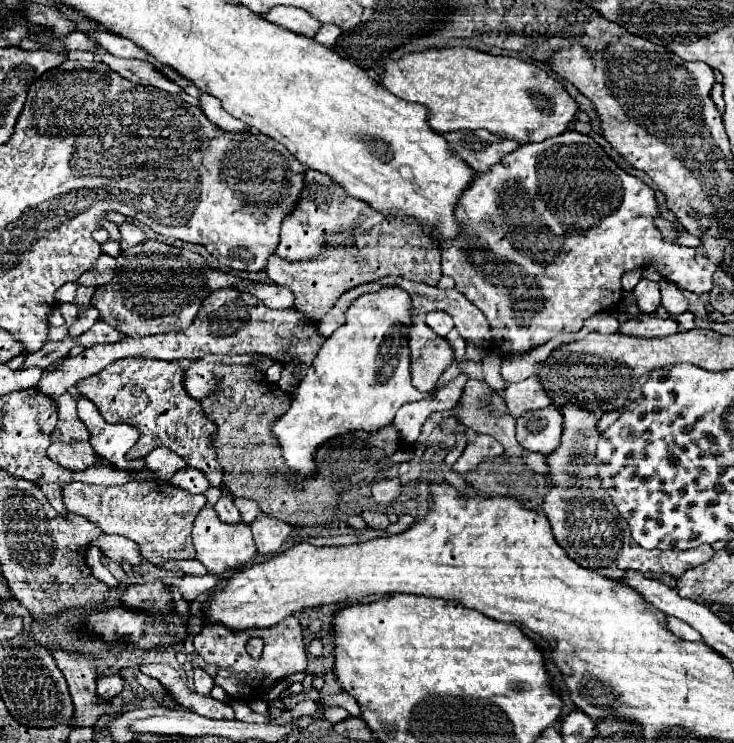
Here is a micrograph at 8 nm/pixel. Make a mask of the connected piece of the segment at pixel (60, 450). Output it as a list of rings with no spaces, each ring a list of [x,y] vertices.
[[[52,442],[50,448],[46,450],[48,458],[58,462],[60,466],[76,472],[76,470],[84,470],[92,464],[98,462],[98,458],[94,456],[94,450],[88,442],[72,442],[72,444],[62,444],[62,442]]]

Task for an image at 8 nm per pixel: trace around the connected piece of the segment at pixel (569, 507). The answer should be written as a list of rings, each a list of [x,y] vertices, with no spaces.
[[[562,404],[558,408],[562,412],[562,438],[560,438],[560,444],[554,452],[550,452],[546,456],[546,464],[548,464],[548,482],[552,484],[550,492],[544,496],[544,502],[542,502],[542,510],[546,512],[550,524],[552,524],[552,532],[554,532],[554,538],[556,542],[566,550],[566,554],[578,562],[580,566],[584,568],[590,568],[594,572],[600,572],[604,574],[606,578],[612,578],[612,580],[620,580],[626,576],[626,570],[636,570],[640,574],[646,574],[646,572],[654,572],[654,574],[670,574],[674,578],[682,576],[686,570],[694,568],[694,566],[700,566],[700,564],[706,564],[714,550],[712,546],[698,546],[694,550],[644,550],[642,546],[638,546],[630,534],[630,526],[628,522],[618,514],[614,502],[608,498],[606,490],[602,488],[602,482],[598,478],[598,470],[596,470],[596,444],[598,444],[598,438],[600,438],[600,432],[596,428],[600,416],[594,414],[594,412],[588,412],[586,408],[582,406],[576,406],[576,404]]]

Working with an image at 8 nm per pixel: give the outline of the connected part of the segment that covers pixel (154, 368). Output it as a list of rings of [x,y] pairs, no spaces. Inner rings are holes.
[[[122,358],[108,364],[94,376],[88,376],[76,384],[78,392],[92,400],[110,424],[132,424],[138,426],[140,438],[136,446],[126,454],[128,460],[144,458],[158,446],[166,446],[176,452],[192,468],[204,472],[210,486],[222,486],[222,468],[216,458],[210,434],[216,430],[200,408],[200,402],[190,398],[182,386],[182,370],[176,362],[152,360],[152,358]]]

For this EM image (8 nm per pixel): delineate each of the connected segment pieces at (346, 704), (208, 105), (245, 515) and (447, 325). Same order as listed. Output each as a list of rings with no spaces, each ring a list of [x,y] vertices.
[[[340,692],[340,694],[334,694],[334,696],[320,694],[320,700],[322,700],[322,708],[328,708],[328,706],[340,706],[340,708],[348,710],[350,716],[360,716],[358,704],[356,704],[346,692]]]
[[[200,94],[200,110],[204,112],[204,116],[218,128],[228,130],[228,132],[248,132],[248,126],[236,118],[232,118],[228,112],[224,112],[220,108],[220,100],[210,96],[210,94]]]
[[[234,498],[234,504],[236,508],[240,510],[240,520],[244,524],[250,524],[258,514],[260,514],[260,508],[254,500],[242,500],[242,498]]]
[[[434,312],[434,314],[428,314],[426,316],[426,324],[438,334],[438,336],[446,336],[452,328],[454,328],[454,322],[448,314],[442,314],[442,312]]]

